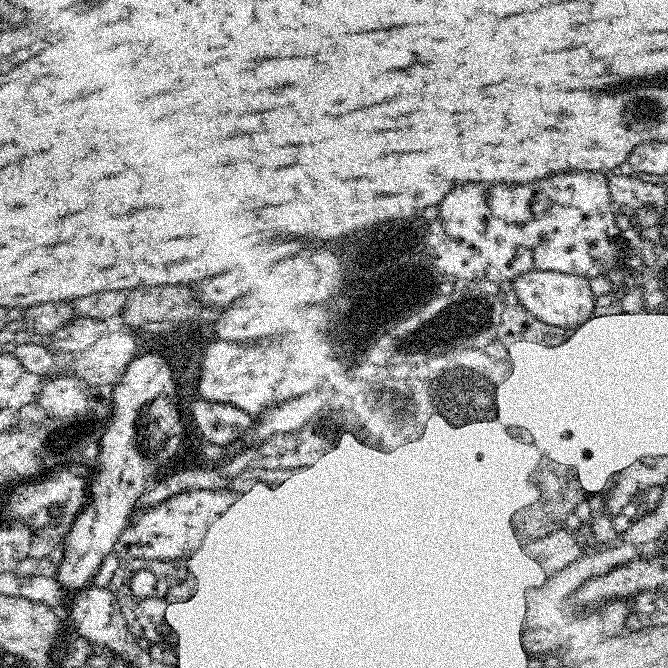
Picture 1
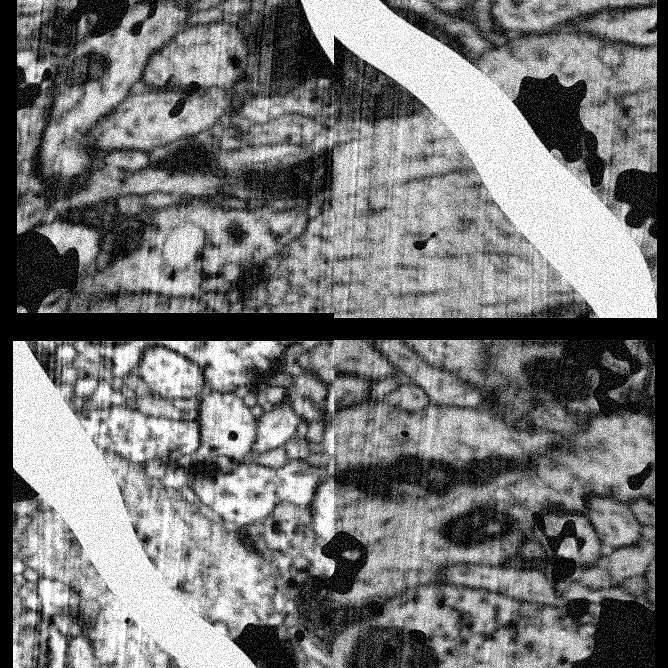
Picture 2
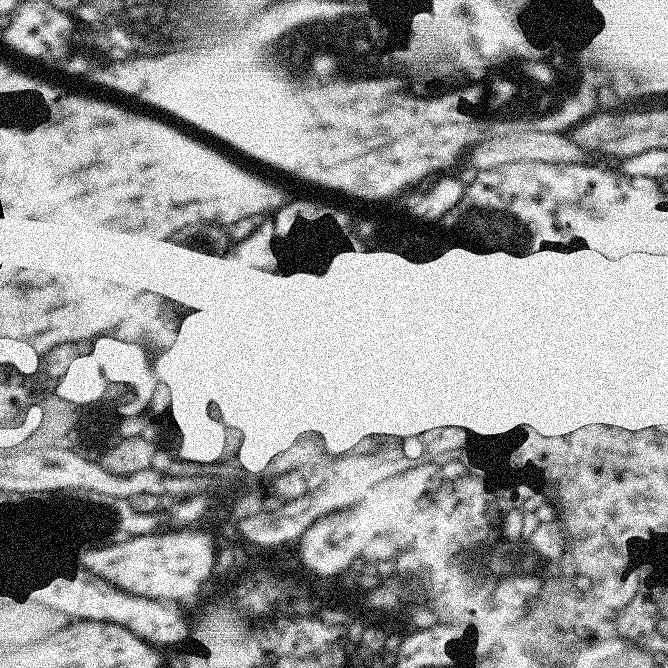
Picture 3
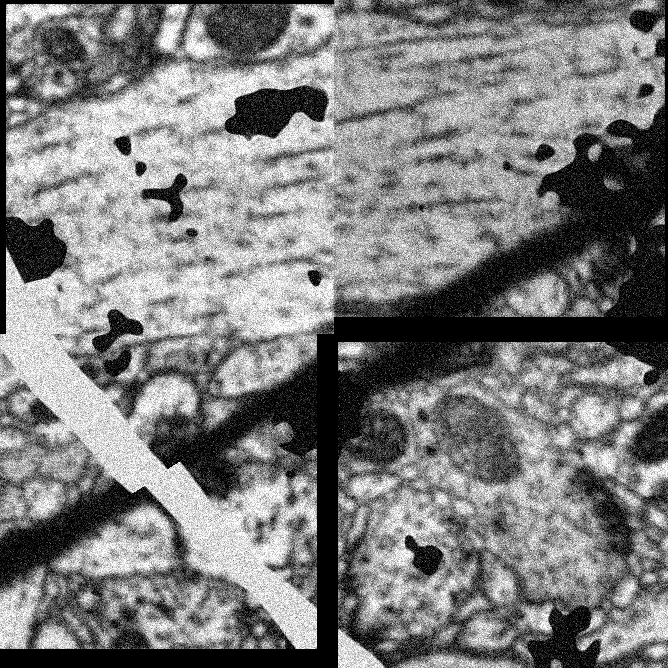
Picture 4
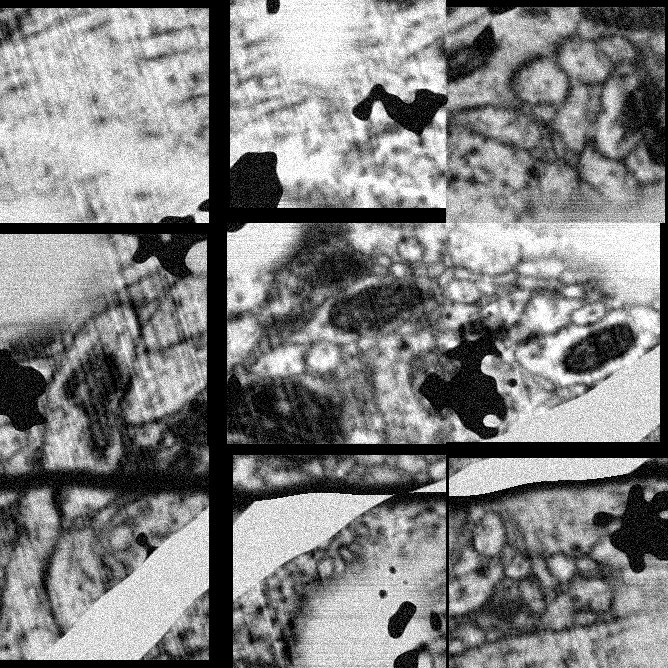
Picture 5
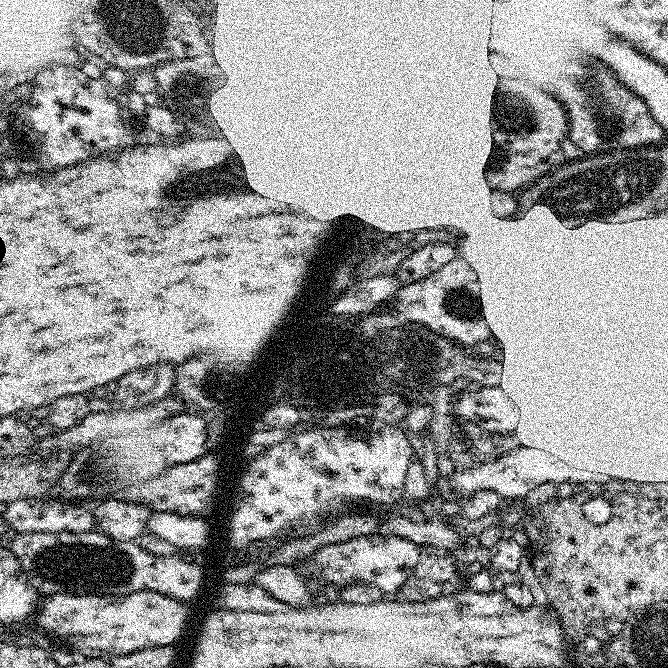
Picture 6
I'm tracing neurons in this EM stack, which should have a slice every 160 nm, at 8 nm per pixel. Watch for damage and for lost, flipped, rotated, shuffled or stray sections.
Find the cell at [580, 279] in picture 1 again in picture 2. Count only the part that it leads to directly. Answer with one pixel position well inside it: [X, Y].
[165, 373]

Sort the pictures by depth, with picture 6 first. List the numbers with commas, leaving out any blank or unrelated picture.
6, 3, 2, 5, 4, 1

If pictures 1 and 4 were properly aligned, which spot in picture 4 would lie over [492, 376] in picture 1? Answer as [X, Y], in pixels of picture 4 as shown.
[496, 413]

